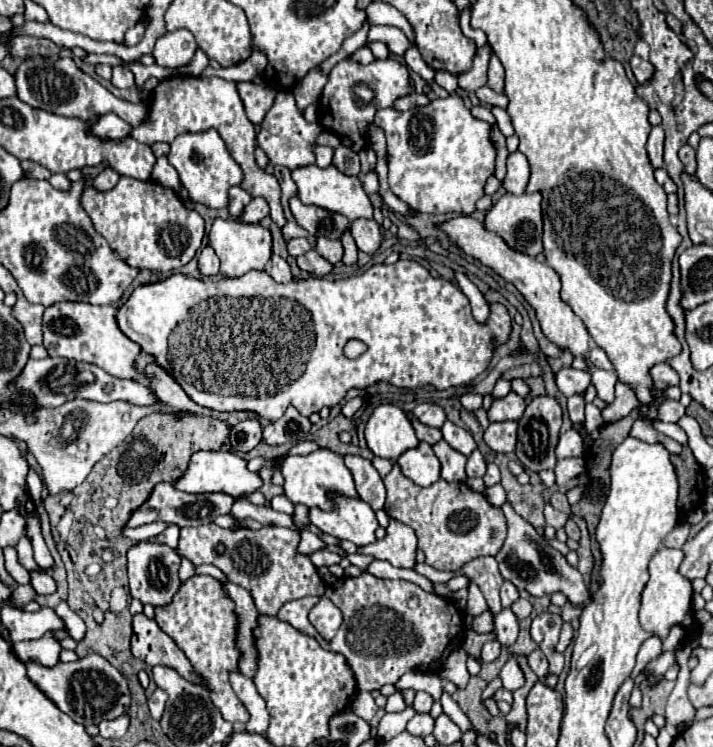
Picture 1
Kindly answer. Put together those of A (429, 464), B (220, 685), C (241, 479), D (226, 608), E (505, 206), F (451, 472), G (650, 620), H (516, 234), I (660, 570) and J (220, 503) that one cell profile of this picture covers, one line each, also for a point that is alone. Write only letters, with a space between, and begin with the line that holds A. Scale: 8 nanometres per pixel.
A
B D
C
E H
F
G I
J

